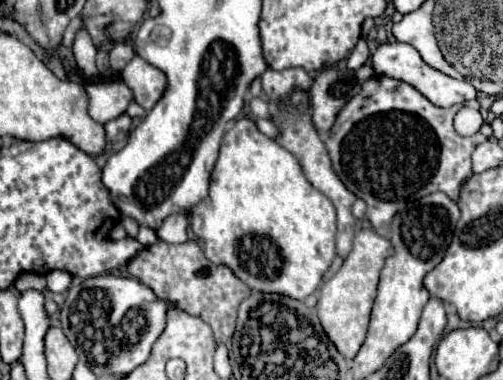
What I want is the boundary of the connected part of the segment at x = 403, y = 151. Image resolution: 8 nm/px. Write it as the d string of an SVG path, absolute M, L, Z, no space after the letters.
M373 77L363 85L363 93L353 97L341 111L339 117L325 139L325 147L331 155L333 167L345 187L367 203L367 219L379 235L387 235L393 215L405 205L407 195L425 197L433 191L443 191L451 199L457 201L461 183L473 173L471 171L471 155L475 147L487 137L483 133L475 133L471 137L461 137L453 127L453 117L461 109L461 105L453 105L449 109L433 105L427 97L423 97L415 87L405 81L391 77Z

